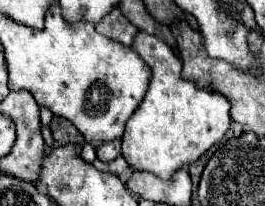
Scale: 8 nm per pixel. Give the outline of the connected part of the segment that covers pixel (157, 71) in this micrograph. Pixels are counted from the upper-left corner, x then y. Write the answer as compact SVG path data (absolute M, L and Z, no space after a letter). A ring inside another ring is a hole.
M139 33L135 37L133 49L139 53L139 57L143 61L149 63L153 77L149 83L149 91L145 95L145 99L141 101L141 105L137 107L137 111L131 115L131 119L127 121L125 133L123 133L123 157L125 161L137 169L137 171L149 171L153 175L157 175L159 179L171 179L173 173L183 167L183 165L191 165L195 163L209 147L213 147L215 143L219 143L223 139L223 135L229 129L229 103L223 95L213 93L209 89L197 89L197 85L193 81L187 81L181 77L181 61L177 59L177 55L171 51L169 45L165 45L161 39L151 37L149 33Z

